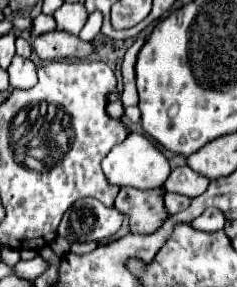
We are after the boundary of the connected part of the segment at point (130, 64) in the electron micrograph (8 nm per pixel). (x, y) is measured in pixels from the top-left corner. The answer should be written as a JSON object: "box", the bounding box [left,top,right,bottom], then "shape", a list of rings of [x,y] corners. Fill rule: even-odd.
{"box":[121,31,147,107],"shape":[[[147,31],[139,35],[139,39],[127,49],[125,53],[125,59],[123,59],[123,91],[121,91],[121,103],[123,107],[131,107],[131,105],[137,105],[139,103],[139,97],[137,97],[137,89],[135,89],[135,63],[137,63],[137,55],[147,39]]]}

